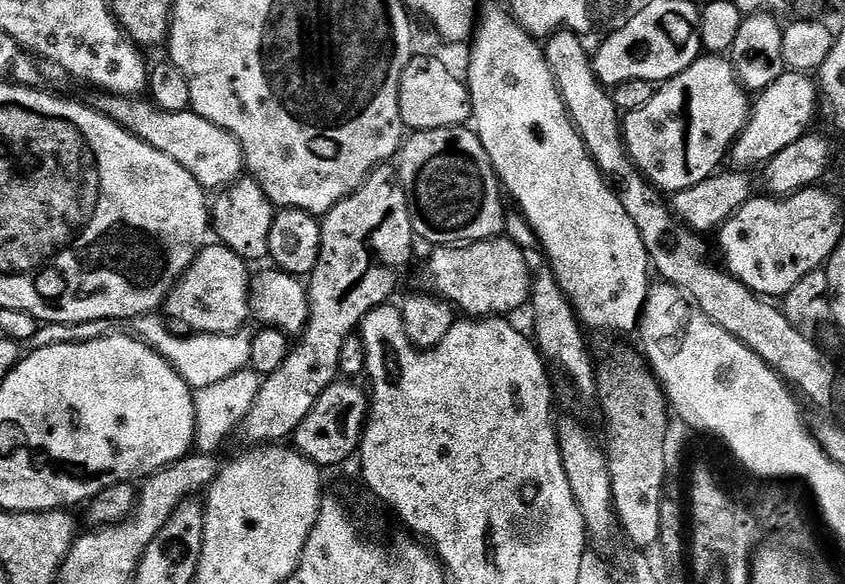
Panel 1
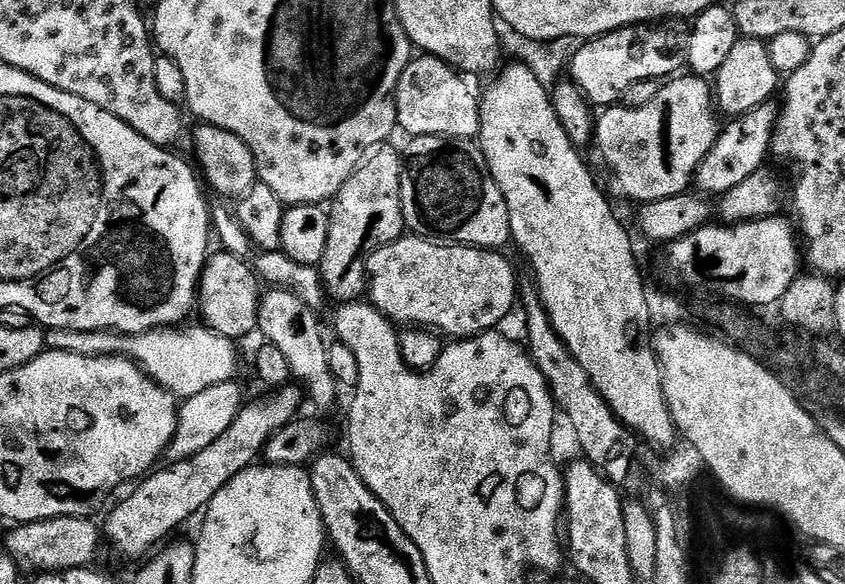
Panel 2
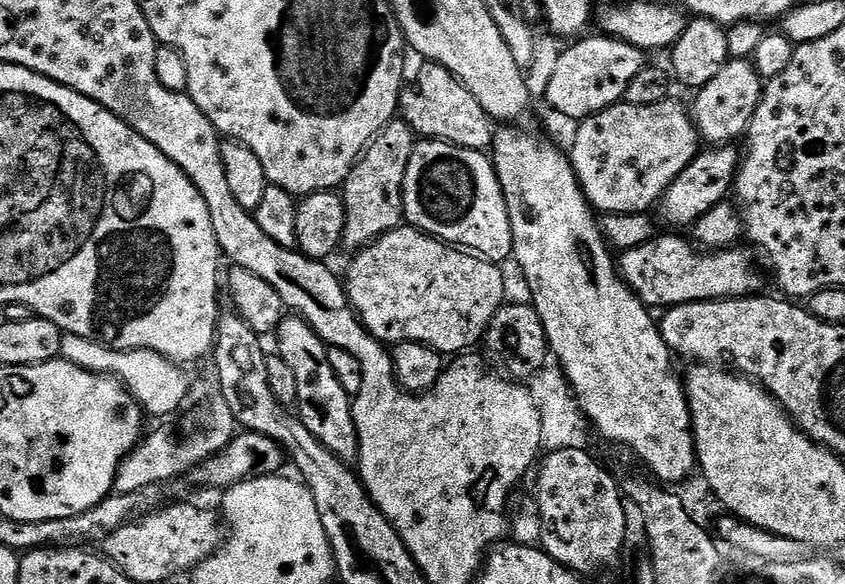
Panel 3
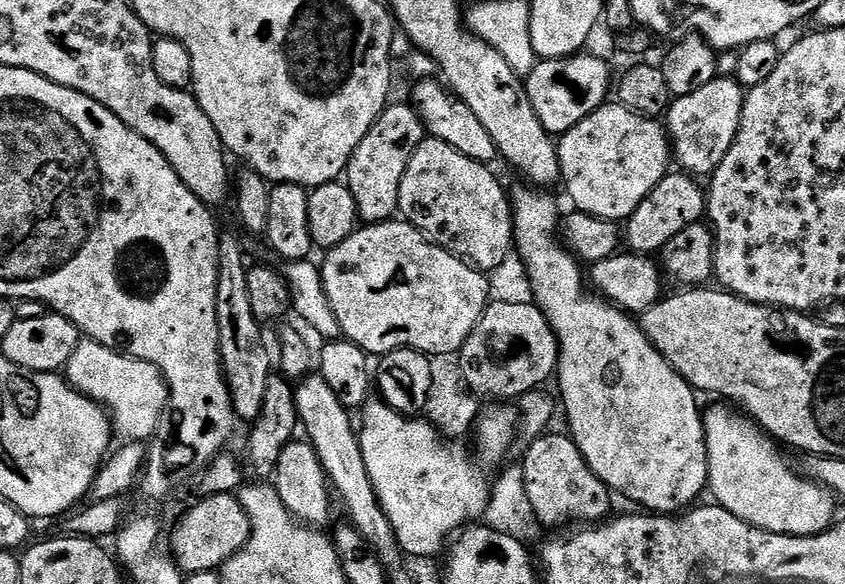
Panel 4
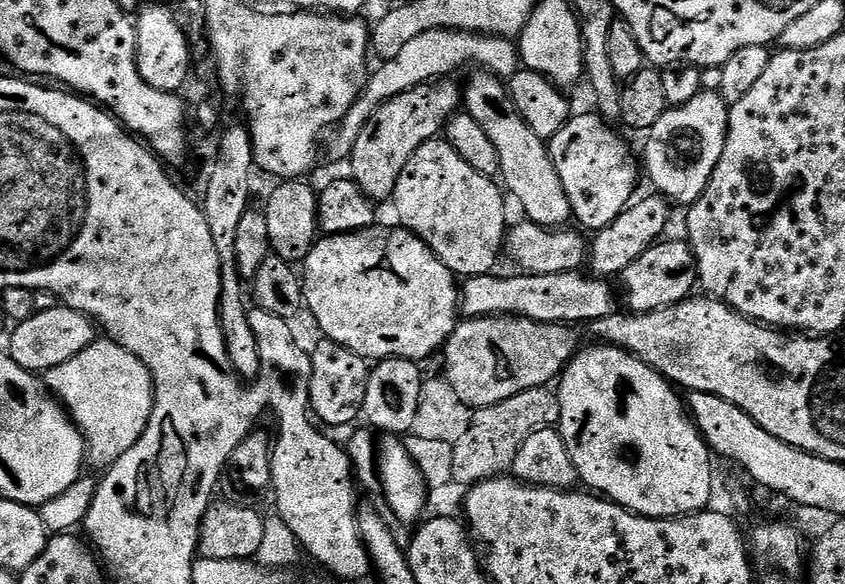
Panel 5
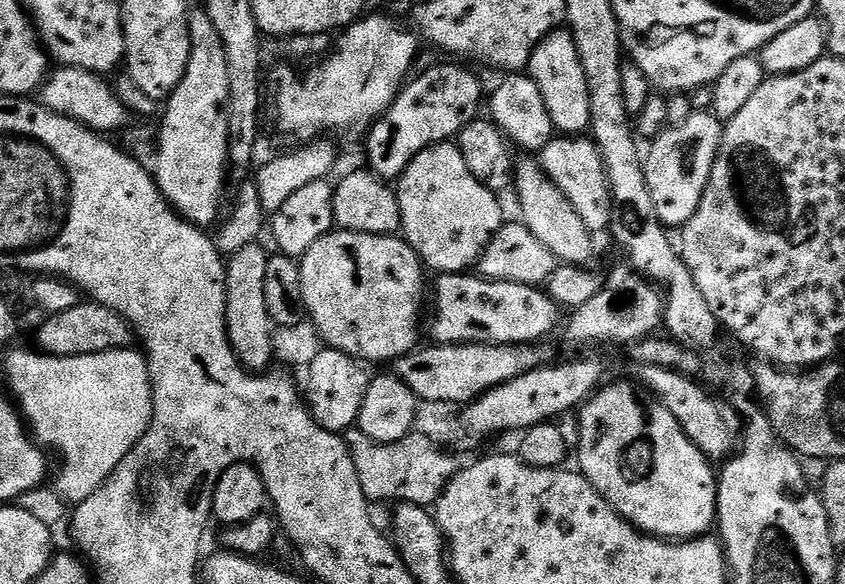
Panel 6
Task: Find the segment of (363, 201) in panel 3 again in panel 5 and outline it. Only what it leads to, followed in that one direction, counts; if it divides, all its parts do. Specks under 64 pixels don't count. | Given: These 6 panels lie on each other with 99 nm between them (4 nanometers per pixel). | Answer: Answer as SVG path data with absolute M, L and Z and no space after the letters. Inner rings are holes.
M441 78L431 84L406 90L398 94L398 98L390 98L390 102L382 105L370 118L370 122L366 122L362 134L358 134L358 142L354 142L354 150L350 157L350 165L352 164L350 176L368 195L369 200L391 201L394 190L398 186L398 178L402 178L402 170L406 170L406 162L414 158L414 150L418 150L418 146L426 142L437 139L445 131L449 118L456 115L462 104L461 85L459 83L456 85L454 81L455 79L452 78Z

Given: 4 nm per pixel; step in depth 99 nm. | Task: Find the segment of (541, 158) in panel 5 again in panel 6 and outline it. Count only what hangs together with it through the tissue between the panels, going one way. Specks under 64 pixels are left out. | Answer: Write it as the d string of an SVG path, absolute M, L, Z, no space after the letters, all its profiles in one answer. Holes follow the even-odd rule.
M524 158L514 168L514 189L520 199L519 219L538 238L538 242L545 244L546 248L556 255L557 261L565 264L591 265L592 255L596 252L594 233L578 218L578 210L570 206L570 198L562 194L559 186L548 177L539 159Z

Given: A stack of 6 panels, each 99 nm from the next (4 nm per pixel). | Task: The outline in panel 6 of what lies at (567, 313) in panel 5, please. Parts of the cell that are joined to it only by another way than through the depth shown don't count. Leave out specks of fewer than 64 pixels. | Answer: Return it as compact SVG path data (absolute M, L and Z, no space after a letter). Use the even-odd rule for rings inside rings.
M449 272L440 274L436 279L436 305L432 308L432 340L437 344L530 344L535 345L542 336L548 335L554 328L562 324L562 309L552 301L543 287L534 284L519 284L518 282L502 282L501 280L485 280L479 274L465 274L463 272Z

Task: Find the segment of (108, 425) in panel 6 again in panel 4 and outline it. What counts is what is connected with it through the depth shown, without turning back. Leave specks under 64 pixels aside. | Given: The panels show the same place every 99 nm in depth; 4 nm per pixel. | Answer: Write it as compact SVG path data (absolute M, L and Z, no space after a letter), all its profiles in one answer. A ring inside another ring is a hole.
M84 338L74 350L66 365L66 379L76 391L83 396L89 396L92 401L105 409L110 417L110 423L115 435L124 442L147 442L156 435L156 423L160 420L162 410L168 404L169 391L159 370L150 362L136 360L115 352L112 348L102 346L98 342Z

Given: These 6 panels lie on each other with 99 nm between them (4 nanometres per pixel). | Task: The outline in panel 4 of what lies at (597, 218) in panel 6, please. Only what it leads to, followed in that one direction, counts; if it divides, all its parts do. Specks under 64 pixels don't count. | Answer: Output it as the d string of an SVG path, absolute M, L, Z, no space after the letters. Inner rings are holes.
M605 102L600 105L598 110L591 112L586 118L582 118L582 122L578 122L578 126L574 126L558 140L558 151L560 153L560 179L562 188L568 191L568 196L572 199L571 207L577 212L585 212L591 216L597 216L603 220L614 220L617 222L627 221L628 217L634 214L634 210L646 198L646 194L650 194L650 190L654 190L654 186L658 186L658 182L662 182L662 178L667 176L670 171L670 141L668 138L668 129L659 119L651 116L639 116L638 113L632 112L628 108L622 107L615 102Z

